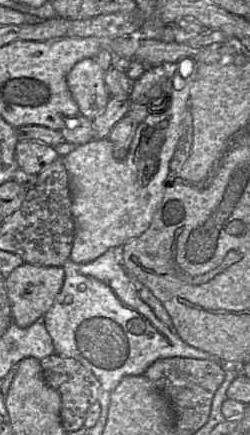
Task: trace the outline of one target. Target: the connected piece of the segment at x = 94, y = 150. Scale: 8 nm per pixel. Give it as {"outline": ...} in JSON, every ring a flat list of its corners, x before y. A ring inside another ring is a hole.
{"outline":[[189,57,171,64,176,64,174,75,159,84,161,94,157,98,161,100,162,108,156,113,149,114,138,126,124,159,118,160,114,157,114,144,108,138,76,146,71,153,63,157,72,197,74,240,69,260,74,263,87,264,109,249,123,247,129,241,141,236,152,222,157,206,163,198,170,162,183,131,186,113,190,110,190,89,199,68,199,62]]}

